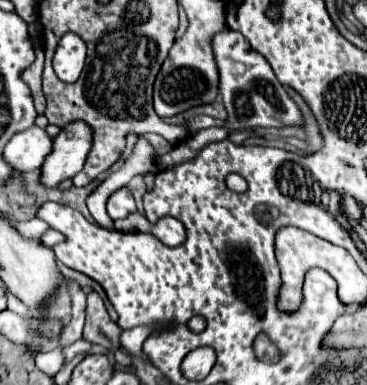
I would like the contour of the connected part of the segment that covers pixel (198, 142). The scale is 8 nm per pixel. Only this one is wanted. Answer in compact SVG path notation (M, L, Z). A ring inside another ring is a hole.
M222 30L214 36L212 46L214 46L214 54L216 54L218 70L220 70L220 94L226 102L228 120L220 128L198 130L192 138L178 144L168 154L160 156L158 158L160 170L166 170L166 168L186 162L186 160L192 160L206 144L216 142L216 140L224 140L224 138L228 138L228 134L232 130L238 130L238 128L254 128L256 130L256 128L284 128L284 126L302 128L304 126L304 118L302 118L300 108L288 96L284 86L276 80L270 64L266 60L262 60L262 56L256 50L252 50L252 46L246 42L246 38L242 38L242 34L238 34L234 30Z

